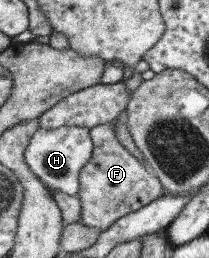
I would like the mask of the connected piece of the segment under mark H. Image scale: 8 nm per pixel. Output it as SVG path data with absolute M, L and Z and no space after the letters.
M64 125L54 129L38 128L29 139L23 157L33 175L49 190L75 196L78 192L79 170L88 162L93 143L87 127Z

